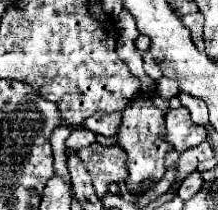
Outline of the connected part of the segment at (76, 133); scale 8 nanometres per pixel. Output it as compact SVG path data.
M73 128L69 138L65 140L67 148L71 148L71 150L79 150L79 148L89 146L93 142L95 142L95 134L91 130L85 130L85 128Z

